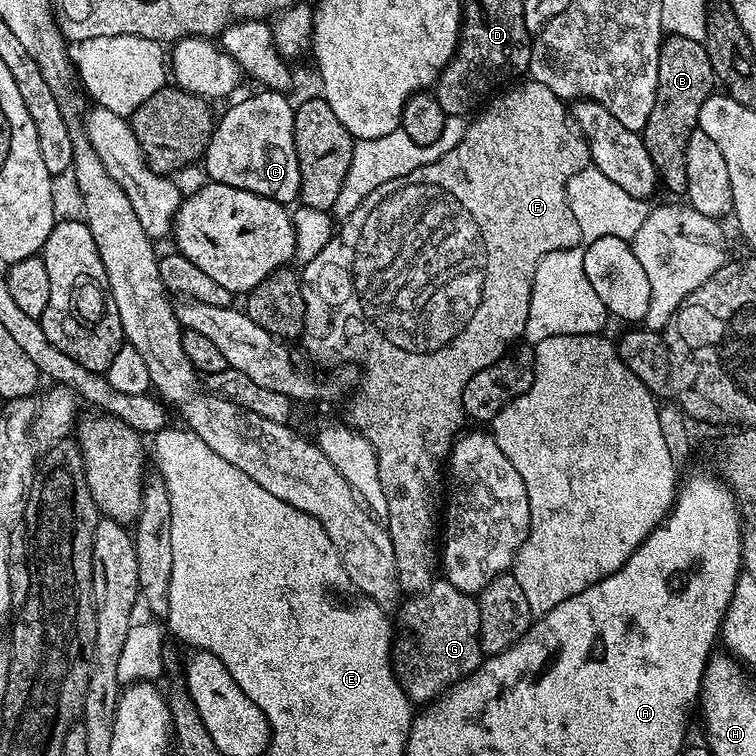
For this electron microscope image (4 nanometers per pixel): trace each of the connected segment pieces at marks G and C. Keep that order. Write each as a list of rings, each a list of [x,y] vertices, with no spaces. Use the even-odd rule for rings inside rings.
[[[447,578],[433,579],[426,591],[409,595],[407,599],[399,605],[400,624],[412,635],[412,645],[408,648],[408,680],[406,676],[403,686],[413,705],[424,706],[480,667],[480,605],[475,595],[458,590]]]
[[[256,90],[253,96],[232,104],[224,113],[219,113],[216,129],[212,132],[210,142],[202,157],[202,165],[208,171],[207,179],[213,184],[234,186],[238,190],[250,190],[262,198],[288,206],[300,194],[300,171],[298,154],[294,146],[294,104],[288,101],[285,93],[271,90]]]

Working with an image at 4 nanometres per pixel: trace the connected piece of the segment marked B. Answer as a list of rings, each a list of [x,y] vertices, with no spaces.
[[[671,34],[663,37],[658,58],[658,86],[654,94],[654,110],[650,110],[650,118],[646,118],[643,130],[644,145],[650,150],[650,158],[656,167],[656,175],[672,192],[686,193],[686,142],[690,142],[690,134],[698,128],[698,110],[702,110],[702,102],[713,95],[718,81],[710,66],[710,54],[701,41],[694,38],[682,38]]]

